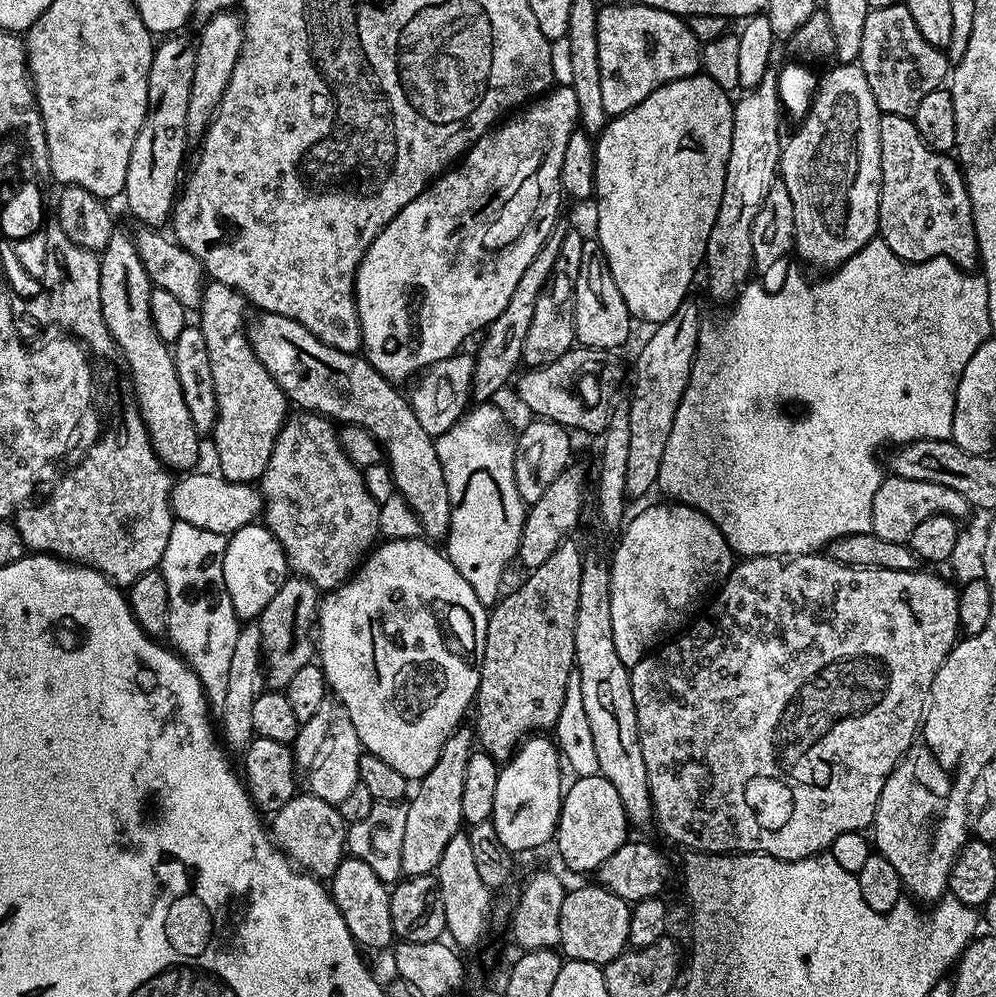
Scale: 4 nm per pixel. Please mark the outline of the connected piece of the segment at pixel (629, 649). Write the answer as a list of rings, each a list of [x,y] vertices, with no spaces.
[[[664,503],[668,504],[644,508],[633,520],[631,517],[619,533],[616,553],[610,556],[610,622],[614,626],[614,650],[618,650],[618,658],[622,658],[630,670],[653,646],[679,633],[701,611],[706,597],[723,584],[734,567],[732,547],[711,520],[686,504]]]

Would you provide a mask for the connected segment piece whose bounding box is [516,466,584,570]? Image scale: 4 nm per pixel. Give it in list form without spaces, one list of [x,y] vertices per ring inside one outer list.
[[[575,466],[565,468],[550,487],[542,493],[542,498],[527,509],[520,535],[520,544],[516,547],[519,563],[525,564],[525,569],[531,570],[542,566],[554,550],[573,535],[572,531],[580,524],[580,511],[584,508],[584,476]]]

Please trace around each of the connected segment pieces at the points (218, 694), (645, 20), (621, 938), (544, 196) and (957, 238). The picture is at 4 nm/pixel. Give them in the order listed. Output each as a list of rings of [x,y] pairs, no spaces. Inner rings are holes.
[[[176,520],[158,569],[166,578],[166,590],[170,593],[167,643],[194,670],[204,687],[205,698],[216,710],[219,710],[222,702],[226,702],[234,642],[242,627],[242,620],[236,615],[226,582],[223,581],[223,554],[227,544],[223,536],[210,530],[198,530],[198,526],[190,526],[190,522]]]
[[[642,2],[636,4],[604,4],[598,14],[598,70],[602,70],[602,106],[606,106],[609,117],[620,116],[623,112],[628,112],[638,102],[642,102],[651,92],[658,90],[658,86],[674,82],[678,78],[697,75],[701,71],[701,43],[696,35],[688,28],[687,19],[676,15],[675,12],[668,12],[665,8],[655,8],[646,6]]]
[[[589,882],[585,888],[565,891],[562,902],[562,934],[559,951],[567,959],[578,962],[592,962],[601,966],[618,958],[629,947],[630,914],[629,901],[618,898],[610,890]]]
[[[556,86],[539,98],[533,99],[523,111],[516,115],[511,117],[513,120],[509,124],[501,123],[479,136],[459,163],[449,167],[447,171],[437,176],[434,182],[429,183],[424,192],[418,194],[418,198],[414,198],[414,202],[407,204],[382,229],[378,238],[374,238],[374,242],[366,250],[362,262],[356,267],[354,291],[356,293],[356,313],[360,319],[360,329],[364,339],[362,352],[372,363],[374,370],[378,370],[378,374],[382,374],[387,380],[401,382],[400,380],[406,379],[407,376],[415,377],[434,362],[442,362],[442,358],[455,356],[465,347],[464,339],[467,336],[474,335],[473,337],[475,337],[477,333],[487,328],[490,321],[498,318],[498,314],[502,314],[502,310],[506,310],[506,302],[510,302],[510,294],[514,294],[514,286],[518,286],[518,278],[522,278],[526,266],[530,266],[530,262],[534,262],[534,256],[546,242],[551,228],[561,215],[560,167],[562,166],[562,154],[566,154],[566,142],[570,138],[570,134],[577,131],[578,128],[580,118],[578,98],[574,98],[574,90],[570,86]]]
[[[884,114],[880,117],[880,153],[882,154],[882,190],[880,191],[880,205],[878,206],[878,236],[894,250],[894,254],[900,260],[910,264],[924,264],[927,260],[933,260],[939,256],[944,256],[947,260],[953,260],[959,268],[972,270],[977,267],[978,253],[976,251],[976,235],[974,234],[974,218],[970,210],[970,194],[964,185],[964,174],[960,171],[960,165],[951,155],[935,152],[926,141],[922,134],[918,134],[915,119],[898,114]]]

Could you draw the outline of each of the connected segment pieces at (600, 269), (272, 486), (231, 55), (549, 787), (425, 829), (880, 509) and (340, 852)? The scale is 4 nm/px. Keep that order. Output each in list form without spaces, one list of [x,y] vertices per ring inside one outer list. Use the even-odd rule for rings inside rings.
[[[585,239],[582,246],[582,262],[576,279],[576,313],[574,330],[576,344],[585,348],[606,348],[620,350],[632,332],[634,318],[628,312],[618,282],[610,274],[610,266],[599,240]]]
[[[297,411],[284,421],[274,442],[268,468],[258,481],[262,497],[262,520],[282,546],[289,569],[305,576],[321,590],[339,588],[355,573],[378,540],[380,506],[370,498],[361,469],[342,450],[337,425],[327,416],[315,412]]]
[[[229,10],[214,14],[214,18],[203,24],[199,31],[200,37],[194,40],[194,82],[190,85],[190,103],[186,106],[188,139],[192,142],[204,139],[204,131],[211,126],[222,102],[222,94],[226,94],[226,86],[230,86],[230,74],[234,74],[234,66],[244,41],[244,22],[235,11]]]
[[[544,734],[529,736],[512,753],[512,759],[500,768],[491,822],[494,830],[498,830],[498,839],[502,841],[502,846],[506,846],[506,850],[520,854],[553,843],[562,799],[560,768],[562,757],[559,747],[555,739]]]
[[[467,726],[457,728],[442,746],[442,754],[438,754],[434,770],[430,770],[430,774],[426,774],[415,785],[406,804],[406,831],[402,837],[402,873],[405,877],[433,875],[438,862],[442,862],[442,850],[446,850],[450,838],[454,838],[454,834],[461,831],[464,824],[462,785],[466,779],[466,764],[472,757],[473,748],[473,729]]]
[[[885,475],[878,486],[878,494],[874,494],[872,507],[872,532],[878,538],[887,538],[889,542],[905,543],[908,536],[926,518],[935,516],[955,516],[963,518],[970,512],[970,505],[962,494],[950,490],[950,486],[938,486],[938,482],[914,482],[910,478]]]
[[[298,794],[282,810],[278,810],[270,820],[270,835],[273,845],[279,848],[297,868],[317,878],[331,878],[338,870],[338,866],[346,859],[346,845],[348,830],[337,805],[322,802],[322,798]]]

